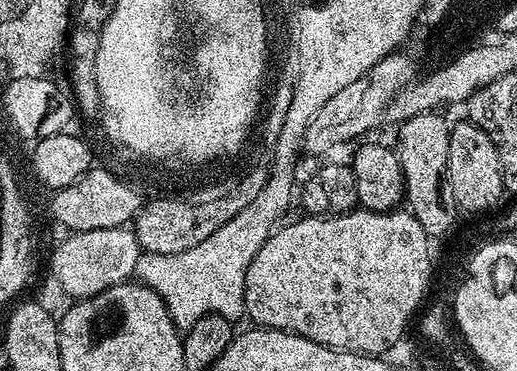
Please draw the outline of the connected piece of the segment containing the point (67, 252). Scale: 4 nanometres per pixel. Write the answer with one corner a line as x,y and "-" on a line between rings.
129,228
91,229
76,231
63,241
51,256
52,279
73,300
89,298
109,287
128,281
137,269
142,249
136,233

